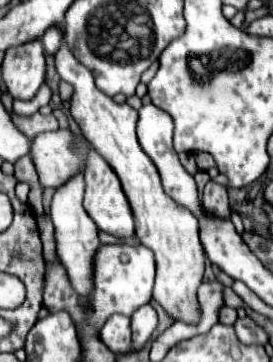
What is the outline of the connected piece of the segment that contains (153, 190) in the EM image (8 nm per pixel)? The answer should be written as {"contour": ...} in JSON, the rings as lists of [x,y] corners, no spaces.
{"contour":[[[66,42],[56,54],[56,72],[60,78],[74,88],[70,102],[70,114],[80,126],[82,136],[96,148],[98,154],[114,168],[118,174],[124,194],[130,202],[134,214],[134,236],[138,242],[154,252],[156,258],[156,282],[152,298],[164,308],[172,320],[182,320],[186,324],[200,322],[200,304],[198,304],[198,286],[204,278],[204,248],[198,238],[198,220],[194,214],[178,206],[160,184],[160,174],[152,160],[144,154],[136,138],[138,112],[128,104],[116,104],[110,96],[96,88],[94,76],[86,66],[82,66],[74,54],[68,50]]]}

